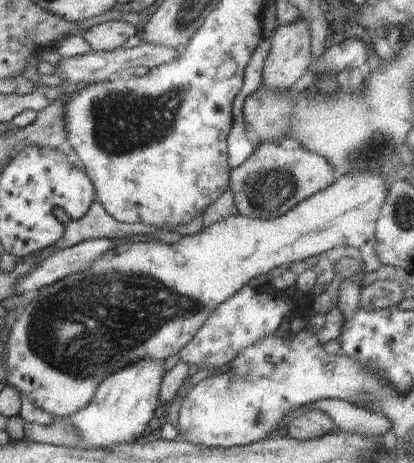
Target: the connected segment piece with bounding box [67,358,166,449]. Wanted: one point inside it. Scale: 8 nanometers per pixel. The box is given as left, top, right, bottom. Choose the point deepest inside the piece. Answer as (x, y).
(123, 404)

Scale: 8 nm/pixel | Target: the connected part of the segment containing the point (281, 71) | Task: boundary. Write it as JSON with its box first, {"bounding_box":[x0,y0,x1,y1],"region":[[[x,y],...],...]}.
{"bounding_box":[263,16,314,92],"region":[[[300,16],[298,22],[290,26],[277,26],[270,42],[270,54],[264,61],[263,87],[273,92],[291,92],[294,82],[308,73],[314,62],[311,54],[310,22]]]}

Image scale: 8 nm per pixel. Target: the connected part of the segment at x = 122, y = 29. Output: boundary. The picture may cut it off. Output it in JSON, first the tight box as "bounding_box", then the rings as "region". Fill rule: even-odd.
{"bounding_box":[84,21,137,51],"region":[[[107,21],[84,32],[84,40],[93,51],[110,51],[121,47],[130,36],[137,34],[136,26],[126,21]]]}

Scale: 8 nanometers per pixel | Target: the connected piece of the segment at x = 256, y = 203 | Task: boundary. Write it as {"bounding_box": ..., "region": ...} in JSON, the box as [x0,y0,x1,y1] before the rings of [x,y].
{"bounding_box":[229,142,336,218],"region":[[[263,142],[256,145],[244,164],[231,169],[229,189],[234,196],[237,213],[248,218],[278,218],[300,204],[302,200],[322,192],[334,184],[336,172],[330,162],[308,152],[298,144],[279,145]]]}

